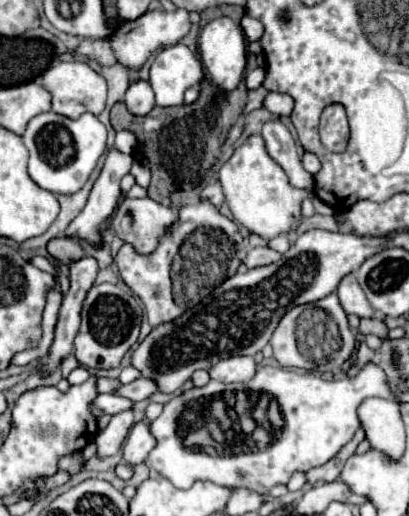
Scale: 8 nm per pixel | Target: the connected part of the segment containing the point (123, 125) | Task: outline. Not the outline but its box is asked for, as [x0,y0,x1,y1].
[110,83,246,201]

